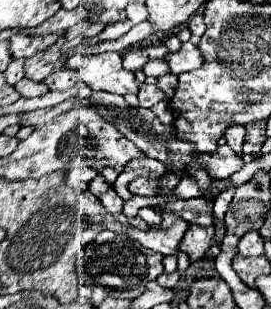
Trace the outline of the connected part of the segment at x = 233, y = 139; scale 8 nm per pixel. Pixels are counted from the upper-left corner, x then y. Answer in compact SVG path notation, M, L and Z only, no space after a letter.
M231 125L231 127L227 127L225 139L227 139L227 145L229 145L237 155L241 155L241 153L243 153L243 151L241 151L241 145L243 145L243 141L245 141L245 127L243 127L243 125Z

